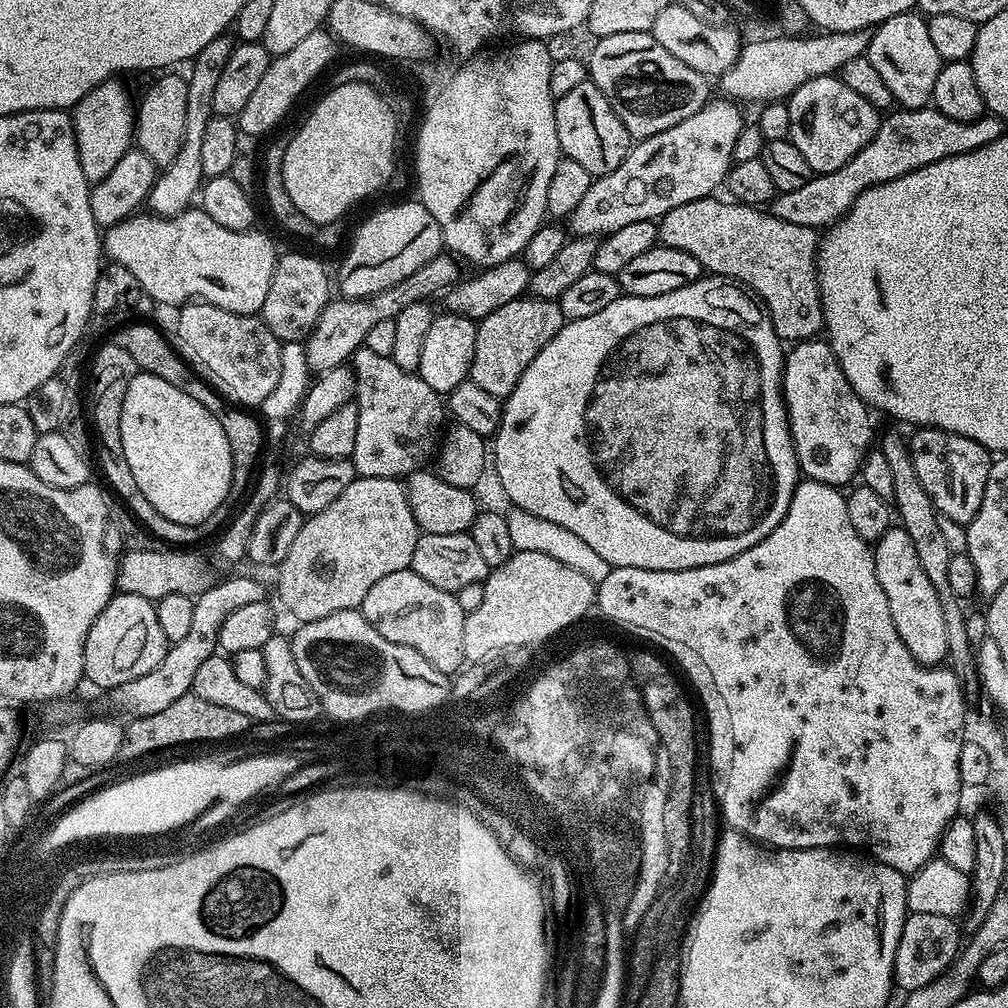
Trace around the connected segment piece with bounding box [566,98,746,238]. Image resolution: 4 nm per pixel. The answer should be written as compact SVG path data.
M709 99L690 118L682 118L678 126L633 143L618 170L595 177L586 198L578 202L578 210L567 217L571 235L603 238L634 222L659 221L674 206L709 199L715 193L712 191L728 179L734 163L734 142L738 142L746 123L733 101L719 99Z

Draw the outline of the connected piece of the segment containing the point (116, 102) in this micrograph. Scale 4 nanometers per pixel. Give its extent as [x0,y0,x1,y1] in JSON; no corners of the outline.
[71,78,136,185]

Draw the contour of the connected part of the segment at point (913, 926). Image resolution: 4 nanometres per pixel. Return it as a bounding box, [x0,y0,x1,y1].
[892,914,962,993]

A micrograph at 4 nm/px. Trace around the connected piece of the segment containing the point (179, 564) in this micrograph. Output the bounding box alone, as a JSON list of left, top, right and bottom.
[116,546,214,602]

